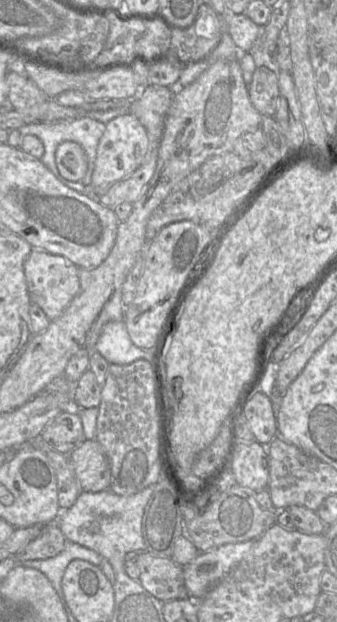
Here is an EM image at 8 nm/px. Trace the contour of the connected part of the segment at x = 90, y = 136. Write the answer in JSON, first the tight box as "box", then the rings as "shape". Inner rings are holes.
{"box":[17,116,106,196],"shape":[[[80,116],[73,120],[63,120],[63,121],[54,121],[54,122],[41,122],[41,123],[31,123],[24,125],[17,130],[21,133],[22,136],[33,135],[38,137],[44,145],[44,154],[40,161],[54,174],[54,176],[65,186],[75,190],[78,193],[87,194],[92,196],[89,190],[89,185],[91,184],[92,174],[94,170],[94,164],[97,153],[97,146],[99,140],[103,133],[105,132],[106,125],[95,119],[92,119],[87,116]],[[64,141],[73,141],[78,143],[87,156],[88,168],[85,176],[80,181],[69,181],[63,178],[56,166],[55,162],[55,152],[58,145]]]}

